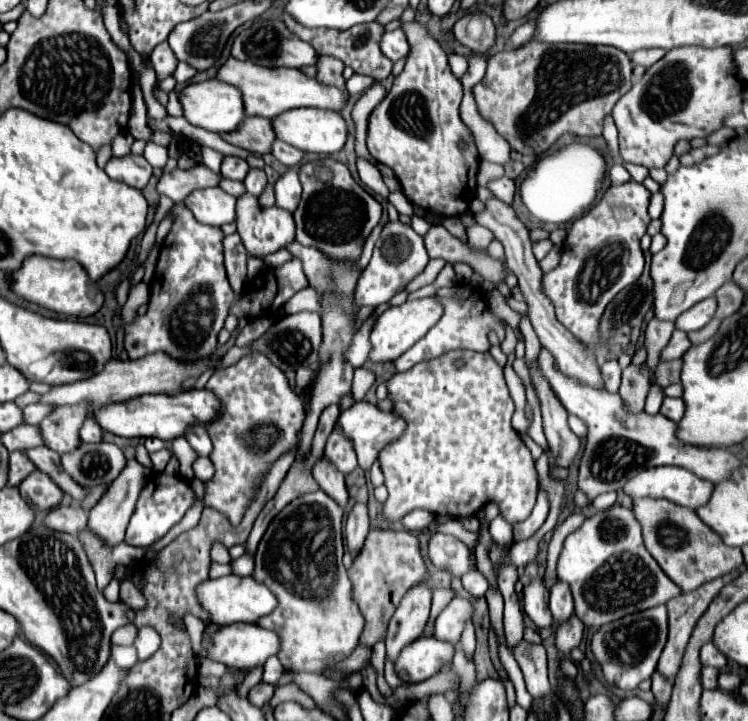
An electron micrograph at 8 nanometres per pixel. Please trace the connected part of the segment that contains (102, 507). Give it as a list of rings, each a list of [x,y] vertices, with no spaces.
[[[136,458],[128,460],[124,470],[120,472],[120,476],[108,484],[108,488],[102,494],[102,498],[90,510],[90,518],[88,518],[90,530],[96,532],[98,536],[102,536],[110,546],[122,542],[124,540],[124,532],[126,532],[126,524],[128,524],[128,520],[130,520],[132,512],[134,512],[134,504],[138,500],[138,494],[144,488],[144,484],[148,482],[148,478],[150,478],[150,470],[148,468],[144,468]]]

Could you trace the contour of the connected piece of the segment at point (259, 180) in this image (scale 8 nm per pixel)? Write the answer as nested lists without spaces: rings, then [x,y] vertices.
[[[250,168],[248,176],[246,176],[246,180],[244,180],[244,186],[246,186],[248,194],[252,194],[252,196],[256,196],[256,198],[258,198],[258,196],[264,192],[266,184],[268,184],[268,180],[266,180],[266,174],[264,174],[264,170]]]

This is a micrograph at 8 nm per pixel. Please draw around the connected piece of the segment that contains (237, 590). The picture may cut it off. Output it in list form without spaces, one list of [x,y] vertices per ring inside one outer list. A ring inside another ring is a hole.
[[[222,576],[222,578],[208,578],[196,588],[196,598],[200,608],[208,614],[210,624],[234,624],[234,622],[256,622],[260,616],[266,616],[266,612],[272,612],[276,608],[274,594],[264,588],[264,584],[258,584],[254,578],[242,578],[242,576]]]

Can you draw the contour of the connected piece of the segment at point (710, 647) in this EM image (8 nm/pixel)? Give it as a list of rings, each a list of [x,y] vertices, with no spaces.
[[[712,642],[704,644],[702,646],[702,652],[700,652],[700,660],[702,660],[702,666],[714,666],[714,668],[724,668],[726,666],[726,656],[722,656]]]

